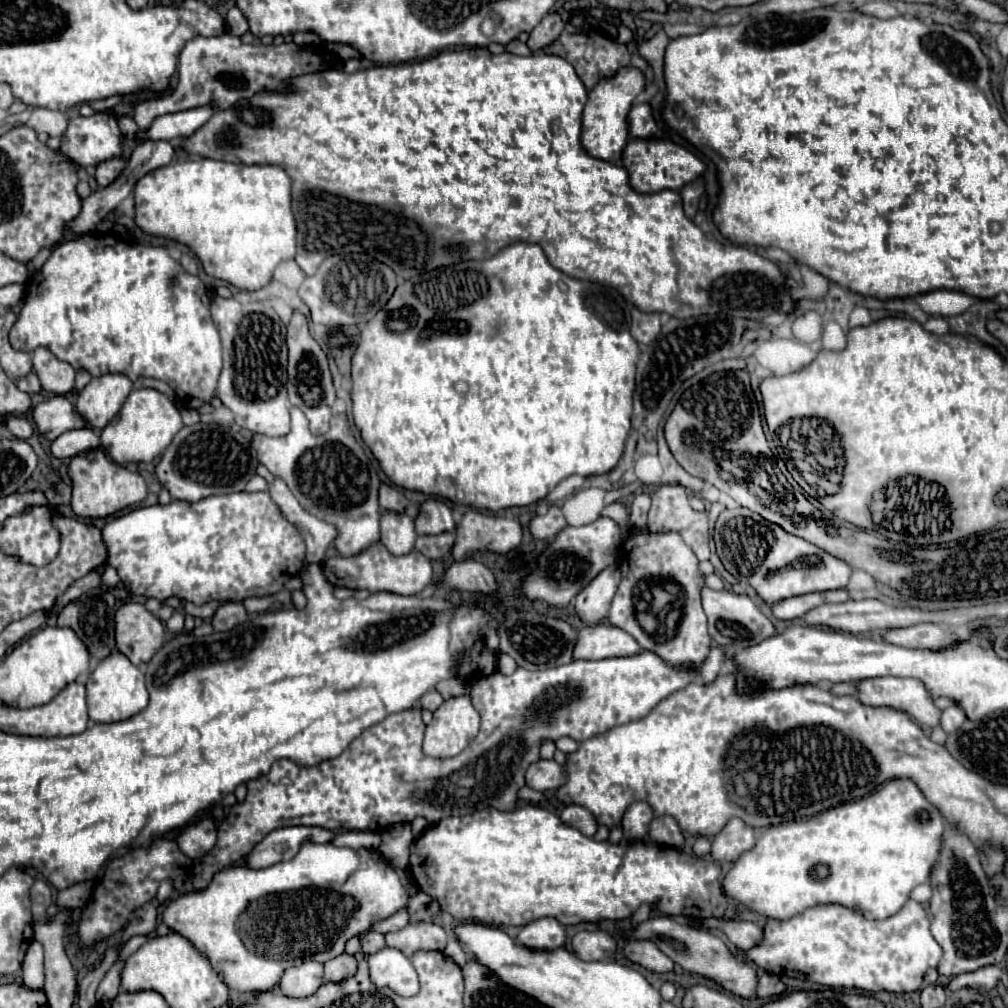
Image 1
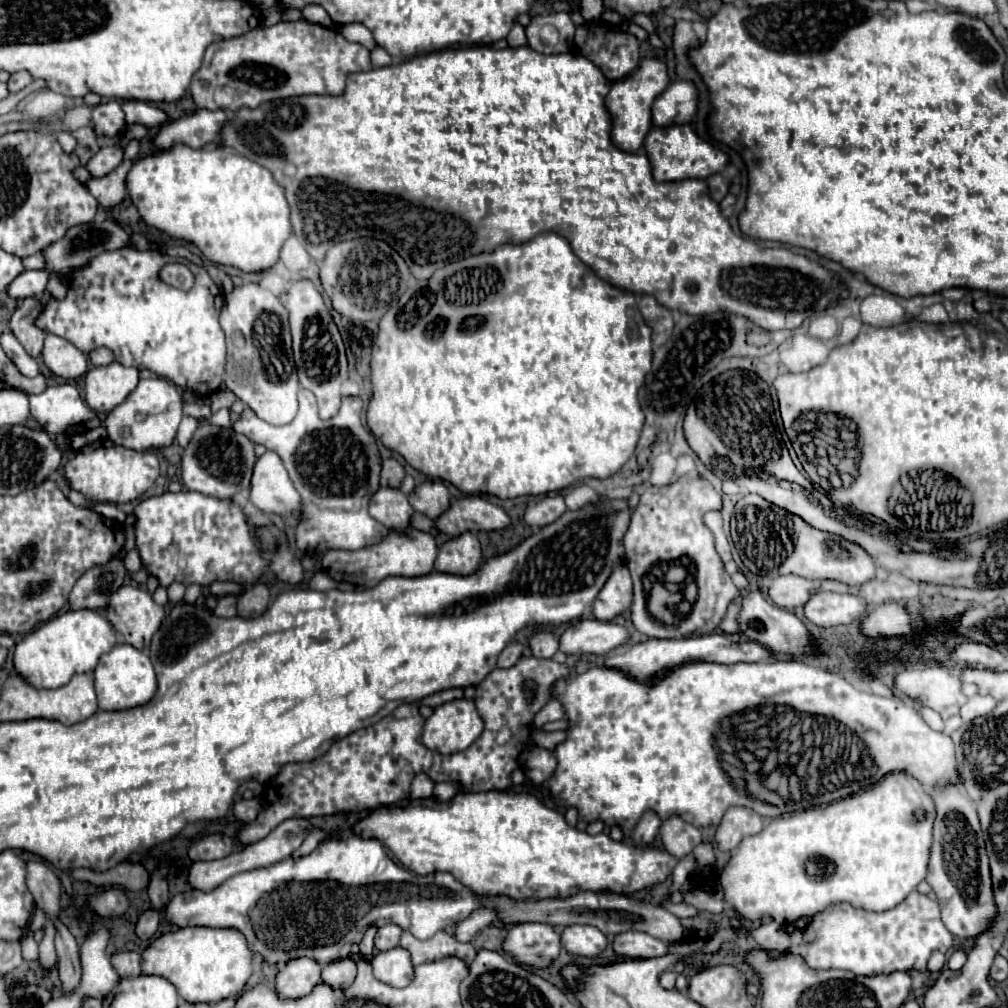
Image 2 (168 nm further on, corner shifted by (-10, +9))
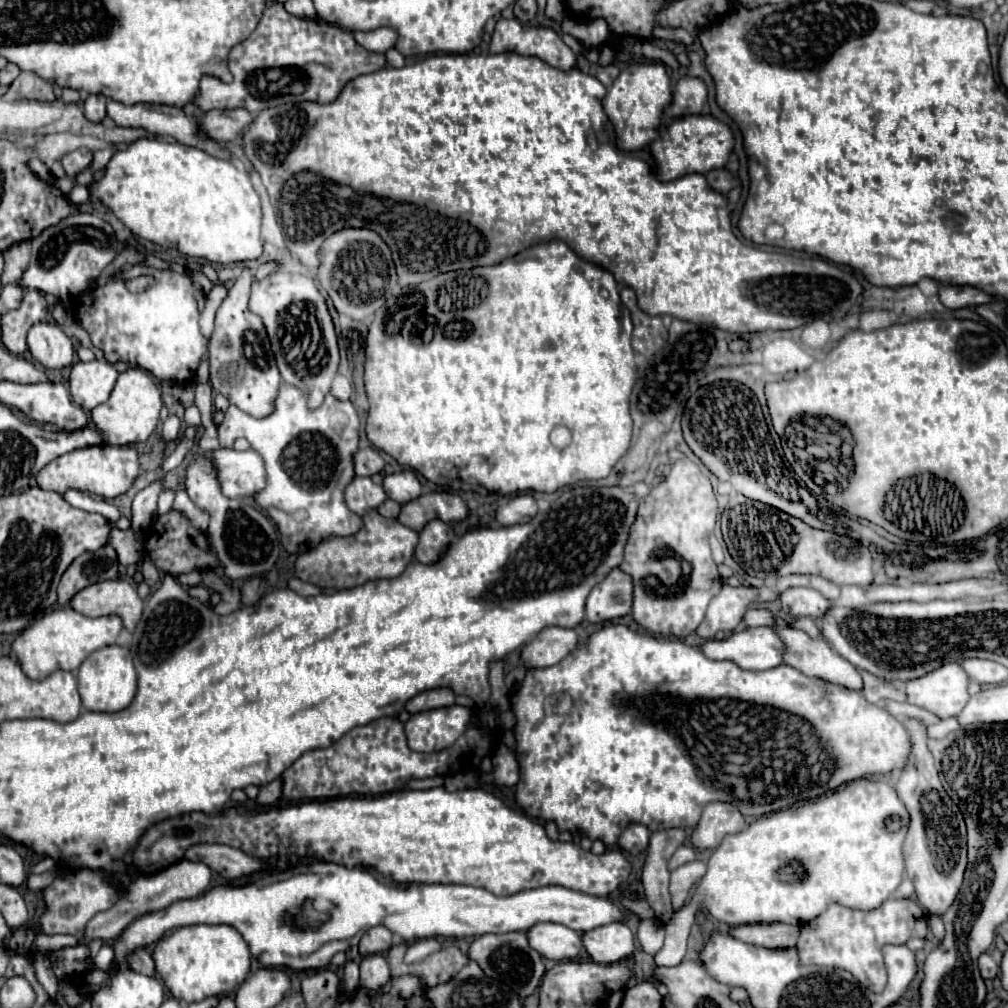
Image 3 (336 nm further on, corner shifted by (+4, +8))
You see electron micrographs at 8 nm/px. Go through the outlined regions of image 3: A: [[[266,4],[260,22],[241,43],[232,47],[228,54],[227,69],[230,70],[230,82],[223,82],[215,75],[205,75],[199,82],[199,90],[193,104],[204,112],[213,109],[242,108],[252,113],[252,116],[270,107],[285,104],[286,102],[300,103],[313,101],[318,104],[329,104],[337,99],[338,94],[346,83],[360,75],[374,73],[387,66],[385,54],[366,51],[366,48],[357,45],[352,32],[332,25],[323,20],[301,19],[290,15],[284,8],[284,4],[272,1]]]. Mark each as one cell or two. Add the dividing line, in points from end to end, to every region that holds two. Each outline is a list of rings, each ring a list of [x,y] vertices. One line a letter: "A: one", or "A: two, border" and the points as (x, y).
A: one

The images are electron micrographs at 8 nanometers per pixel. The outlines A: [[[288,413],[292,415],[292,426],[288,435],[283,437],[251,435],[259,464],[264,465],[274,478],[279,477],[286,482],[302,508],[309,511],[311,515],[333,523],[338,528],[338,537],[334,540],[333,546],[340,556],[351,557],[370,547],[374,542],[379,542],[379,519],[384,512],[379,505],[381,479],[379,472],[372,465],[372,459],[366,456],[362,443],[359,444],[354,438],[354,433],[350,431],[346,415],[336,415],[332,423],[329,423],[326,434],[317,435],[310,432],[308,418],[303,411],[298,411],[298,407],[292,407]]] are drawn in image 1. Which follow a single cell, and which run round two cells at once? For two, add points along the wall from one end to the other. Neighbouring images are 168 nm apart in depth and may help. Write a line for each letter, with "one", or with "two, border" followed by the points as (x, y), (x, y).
A: one

